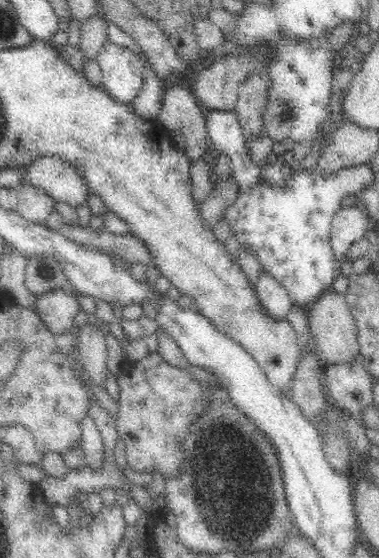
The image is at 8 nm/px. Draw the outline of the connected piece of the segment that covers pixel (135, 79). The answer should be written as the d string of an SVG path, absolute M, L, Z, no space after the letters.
M107 41L94 60L100 66L100 85L112 98L132 103L138 97L145 80L143 62L135 52Z

